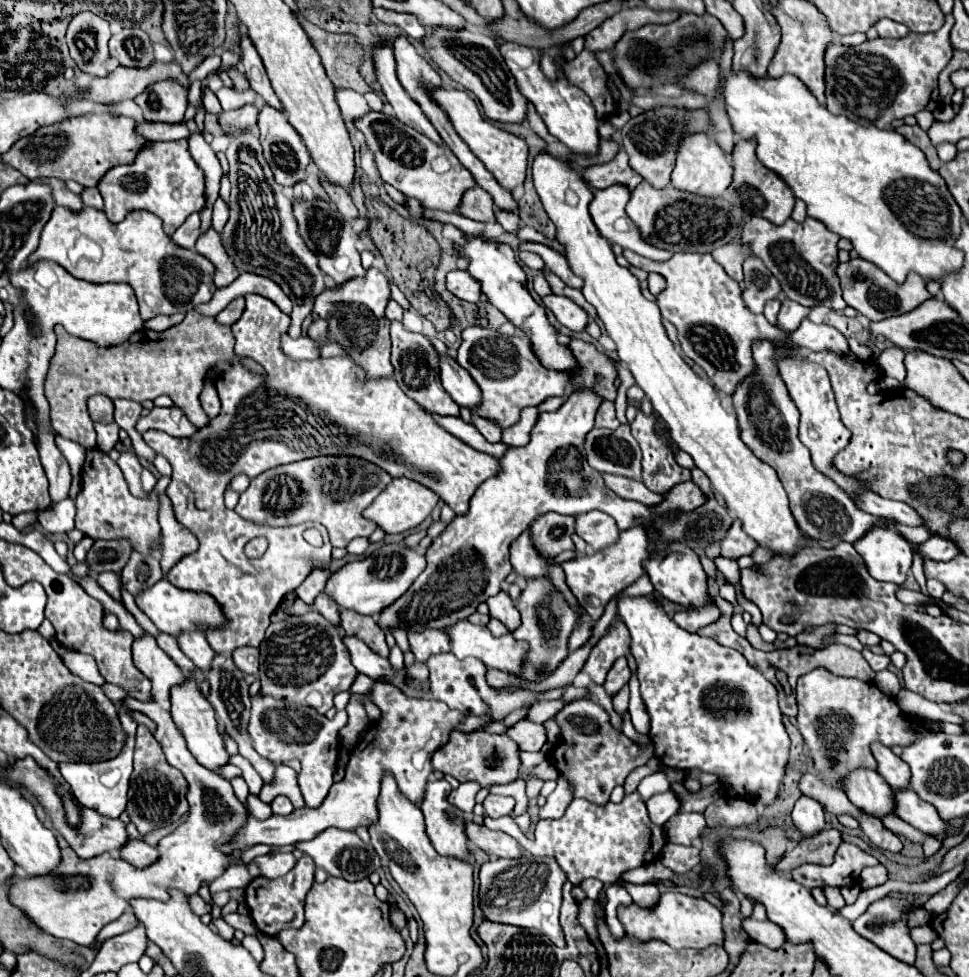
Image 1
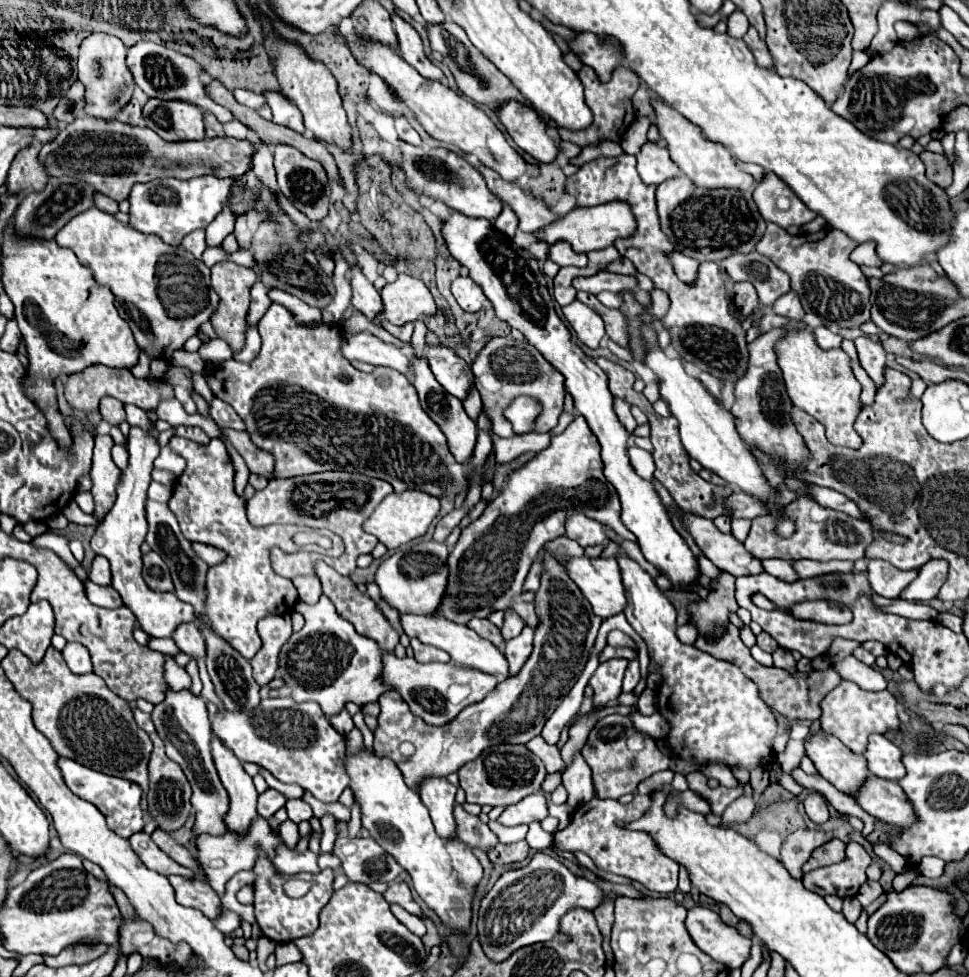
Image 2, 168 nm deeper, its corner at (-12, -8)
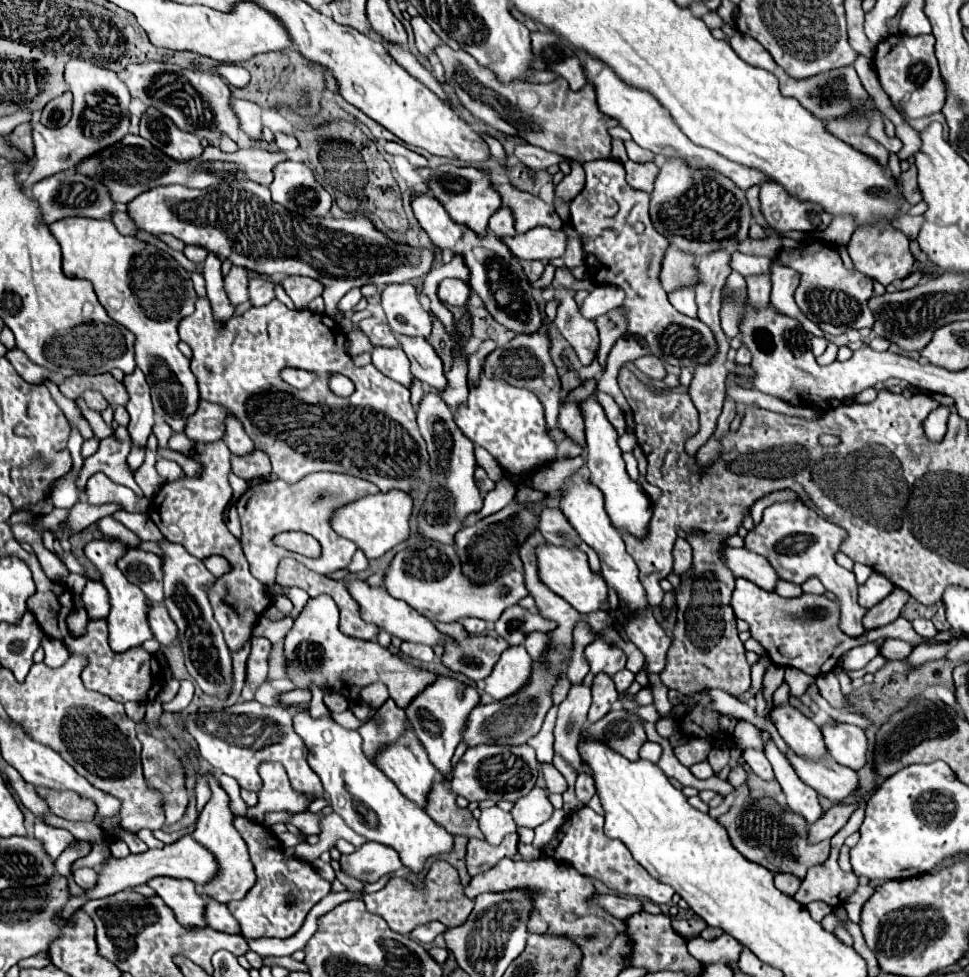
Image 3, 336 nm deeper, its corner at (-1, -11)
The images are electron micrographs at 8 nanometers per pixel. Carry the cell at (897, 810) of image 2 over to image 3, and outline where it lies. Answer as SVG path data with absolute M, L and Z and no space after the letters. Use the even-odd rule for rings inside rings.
M789 752L787 758L805 784L809 784L821 796L829 798L835 804L847 802L847 798L853 796L859 788L857 772L847 766L837 764L835 760L811 762L811 760L803 760L795 756L793 752Z

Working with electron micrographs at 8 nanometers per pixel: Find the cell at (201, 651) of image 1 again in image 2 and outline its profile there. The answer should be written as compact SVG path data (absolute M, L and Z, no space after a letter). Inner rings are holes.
M180 623L172 635L176 645L190 657L204 657L206 645L196 623Z

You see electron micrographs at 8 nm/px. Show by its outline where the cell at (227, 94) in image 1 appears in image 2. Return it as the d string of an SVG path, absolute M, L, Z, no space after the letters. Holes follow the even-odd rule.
M142 41L142 43L136 43L134 47L128 49L128 55L126 55L126 65L130 69L130 73L134 75L134 81L136 85L148 95L148 97L154 97L154 99L164 99L164 101L186 101L186 103L192 103L196 107L202 109L202 113L212 113L220 123L228 123L234 119L234 115L216 105L210 95L206 93L206 83L202 81L202 73L204 69L194 61L190 59L188 55L182 55L174 49L168 49L164 45L158 45L158 43L150 43L150 41Z

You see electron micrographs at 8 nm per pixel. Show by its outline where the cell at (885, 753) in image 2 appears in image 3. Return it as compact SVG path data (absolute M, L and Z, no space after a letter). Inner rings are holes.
M823 724L821 732L833 760L853 770L861 770L867 764L867 736L861 728L853 724Z

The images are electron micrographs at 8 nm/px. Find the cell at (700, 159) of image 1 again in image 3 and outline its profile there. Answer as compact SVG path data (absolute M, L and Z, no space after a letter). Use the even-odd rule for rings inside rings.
M577 50L577 56L581 58L583 62L583 68L585 68L585 74L587 74L587 80L595 84L595 90L597 90L597 102L599 102L599 108L603 114L611 116L611 118L617 118L621 122L623 128L627 128L633 136L633 140L641 146L641 148L647 148L651 150L653 154L659 154L663 158L681 158L685 160L685 164L689 164L689 168L693 170L715 170L715 172L721 172L723 176L727 176L729 180L733 180L741 190L747 190L749 186L753 184L761 184L765 182L767 178L753 170L753 168L743 168L741 164L737 162L731 162L723 156L717 156L717 152L713 150L707 150L707 148L701 148L701 146L695 146L693 142L689 142L681 132L679 128L673 124L669 112L665 112L665 108L655 100L653 94L645 92L645 90L639 90L639 88L631 88L627 86L625 82L621 82L615 72L611 68L607 68L603 62L599 60L593 60L591 56L583 54L581 50Z

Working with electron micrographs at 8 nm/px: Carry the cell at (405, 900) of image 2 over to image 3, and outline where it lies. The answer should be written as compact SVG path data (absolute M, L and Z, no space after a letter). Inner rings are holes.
M435 862L431 866L431 870L425 878L425 890L421 890L421 892L413 890L413 886L403 878L391 878L381 890L377 890L373 894L363 894L363 902L369 912L385 918L385 922L389 924L391 930L405 934L405 936L409 936L411 930L415 930L417 926L433 922L433 920L443 922L447 928L459 926L467 920L467 916L473 910L473 900L469 900L465 896L457 870L447 862Z

